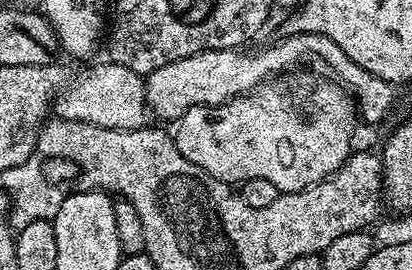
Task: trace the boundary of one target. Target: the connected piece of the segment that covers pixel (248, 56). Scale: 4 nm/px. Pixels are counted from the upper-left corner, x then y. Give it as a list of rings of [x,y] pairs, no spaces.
[[[307,31],[290,33],[287,36],[287,39],[280,40],[275,47],[266,47],[263,51],[205,51],[156,69],[151,75],[145,76],[149,114],[177,121],[193,107],[218,107],[237,95],[249,95],[254,88],[278,77],[281,71],[298,67],[310,58],[323,59],[334,70],[333,78],[350,92],[361,122],[363,119],[366,123],[378,123],[393,109],[395,84],[368,73],[368,69],[360,69],[360,65],[349,59],[344,49],[336,45],[336,41]]]

